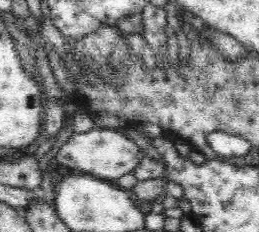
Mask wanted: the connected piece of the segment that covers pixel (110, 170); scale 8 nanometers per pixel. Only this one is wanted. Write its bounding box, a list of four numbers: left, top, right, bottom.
[55,128,144,180]

